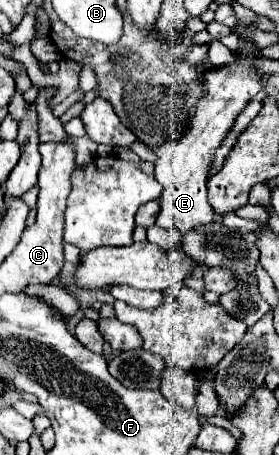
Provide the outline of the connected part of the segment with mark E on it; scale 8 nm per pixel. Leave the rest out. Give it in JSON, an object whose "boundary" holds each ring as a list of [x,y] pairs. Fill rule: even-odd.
{"boundary":[[[241,36],[241,50],[237,52],[237,62],[233,66],[223,66],[209,70],[203,78],[205,96],[197,102],[191,118],[191,126],[185,136],[175,144],[165,144],[157,148],[159,160],[155,162],[155,180],[163,186],[161,212],[157,216],[157,226],[177,228],[181,234],[207,224],[215,218],[213,208],[207,202],[207,172],[215,150],[221,140],[233,128],[237,114],[247,106],[247,102],[263,88],[261,74],[253,68],[251,52],[255,46]]]}

